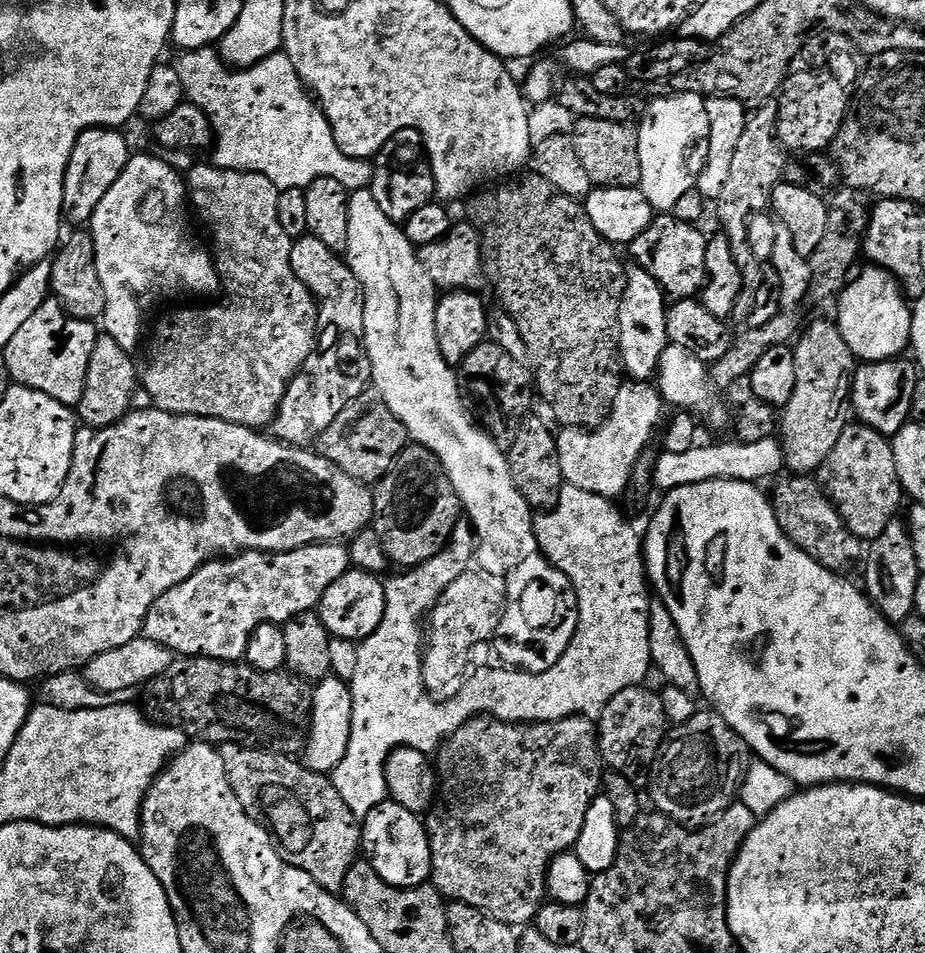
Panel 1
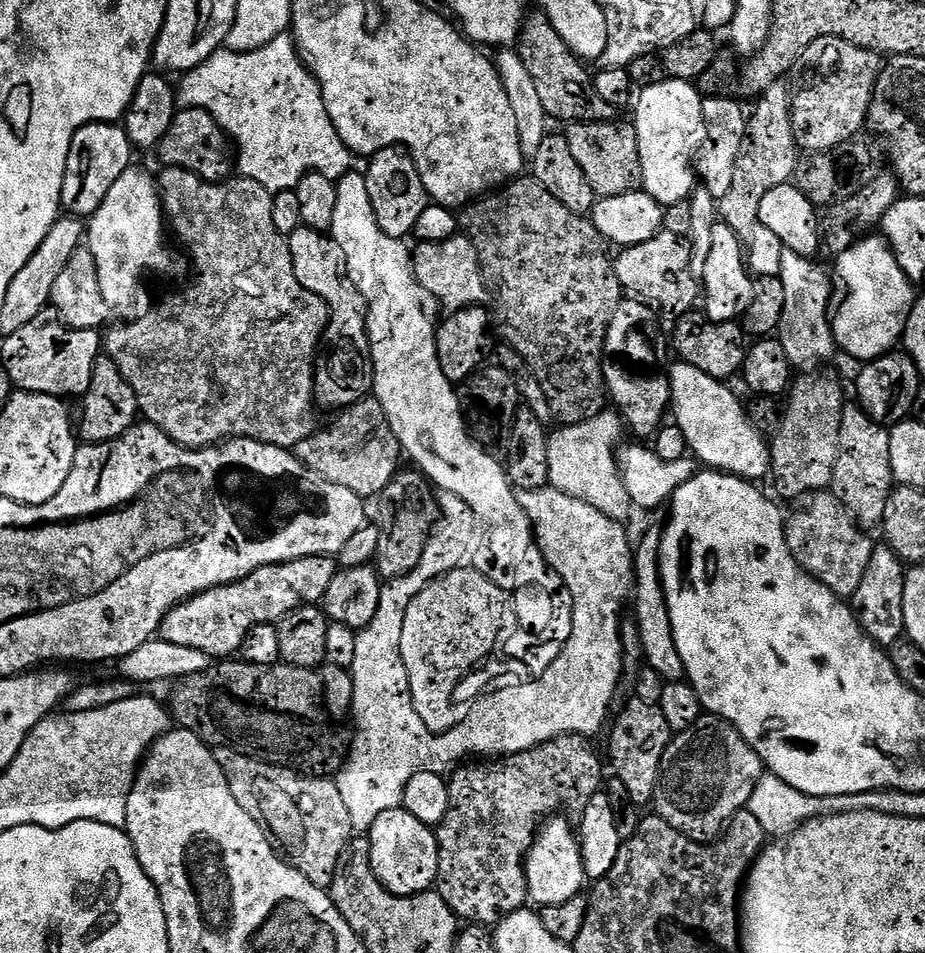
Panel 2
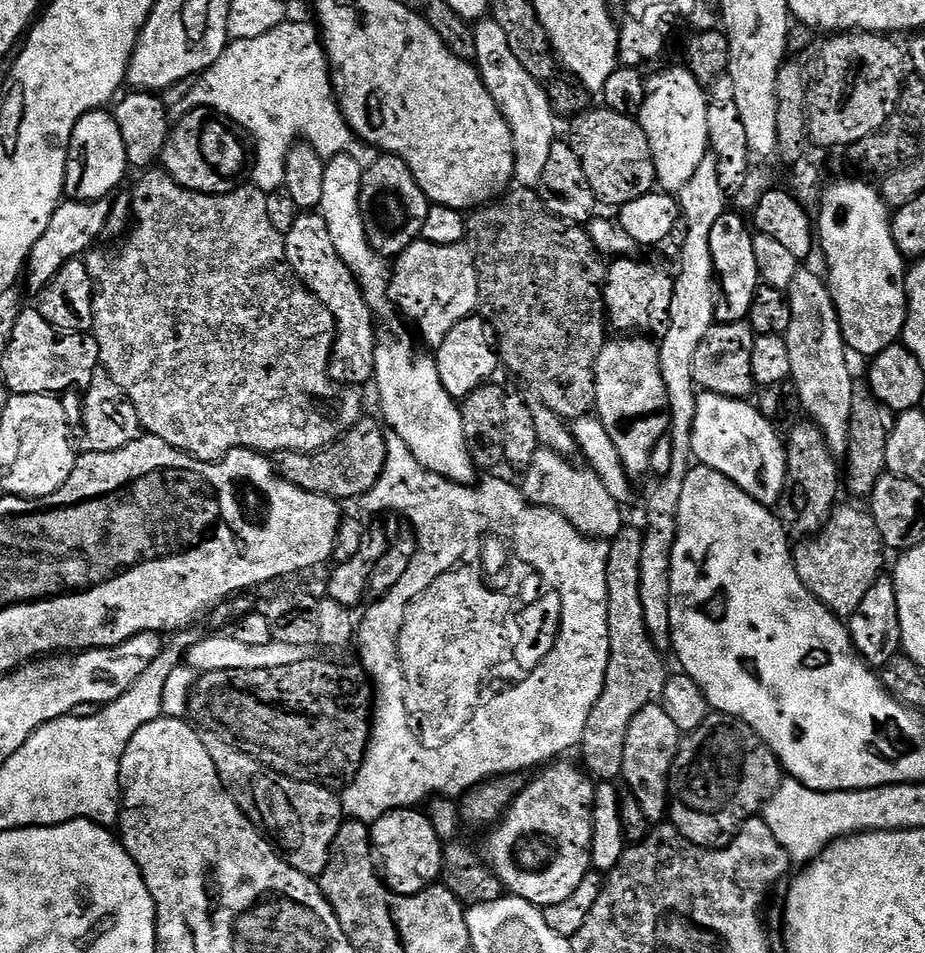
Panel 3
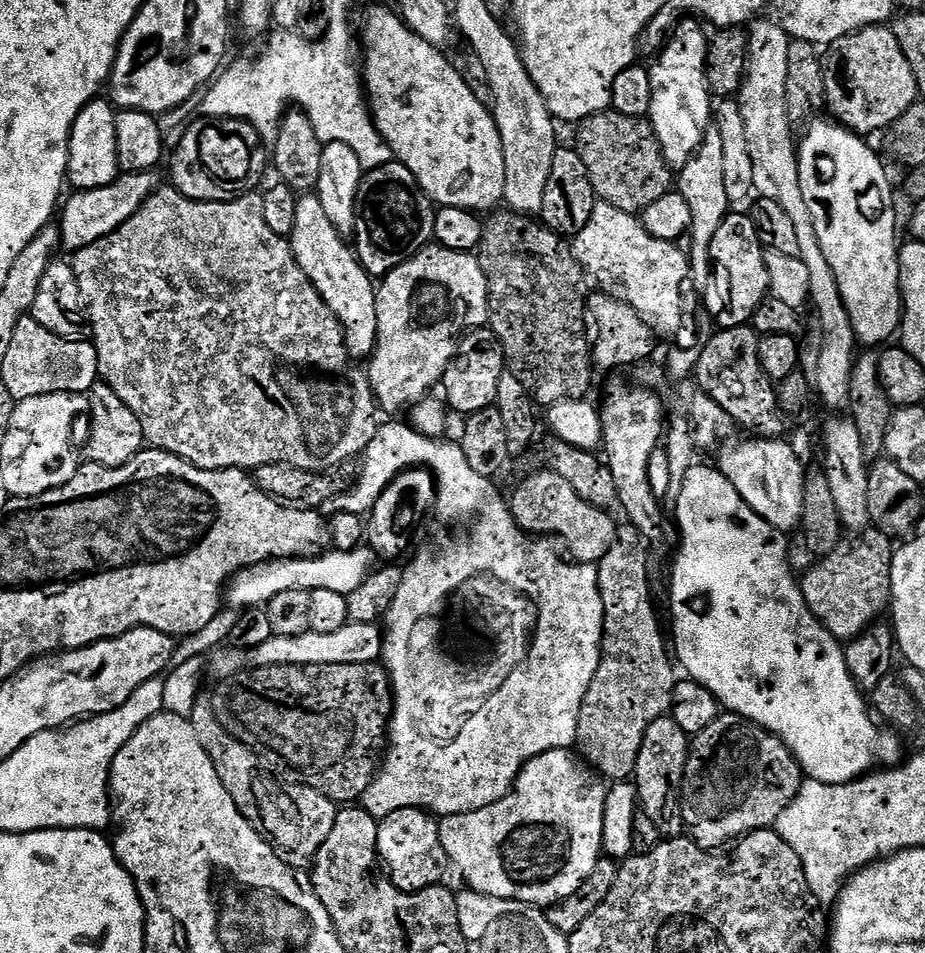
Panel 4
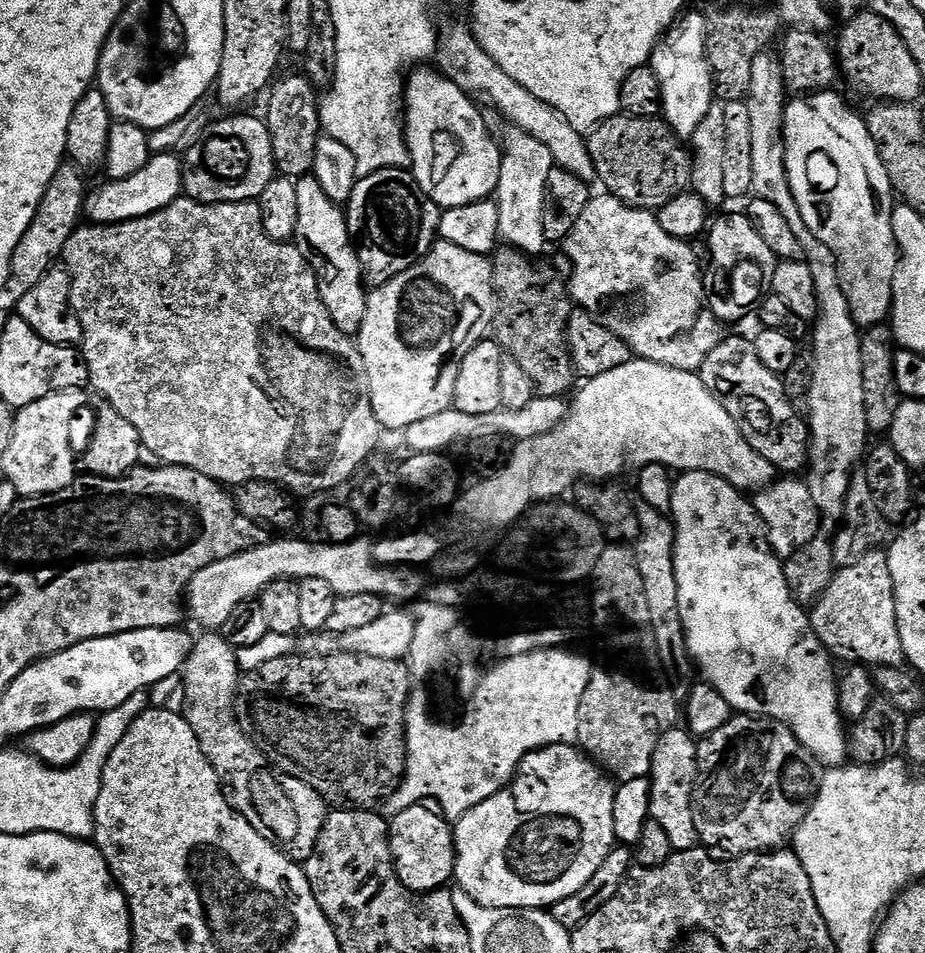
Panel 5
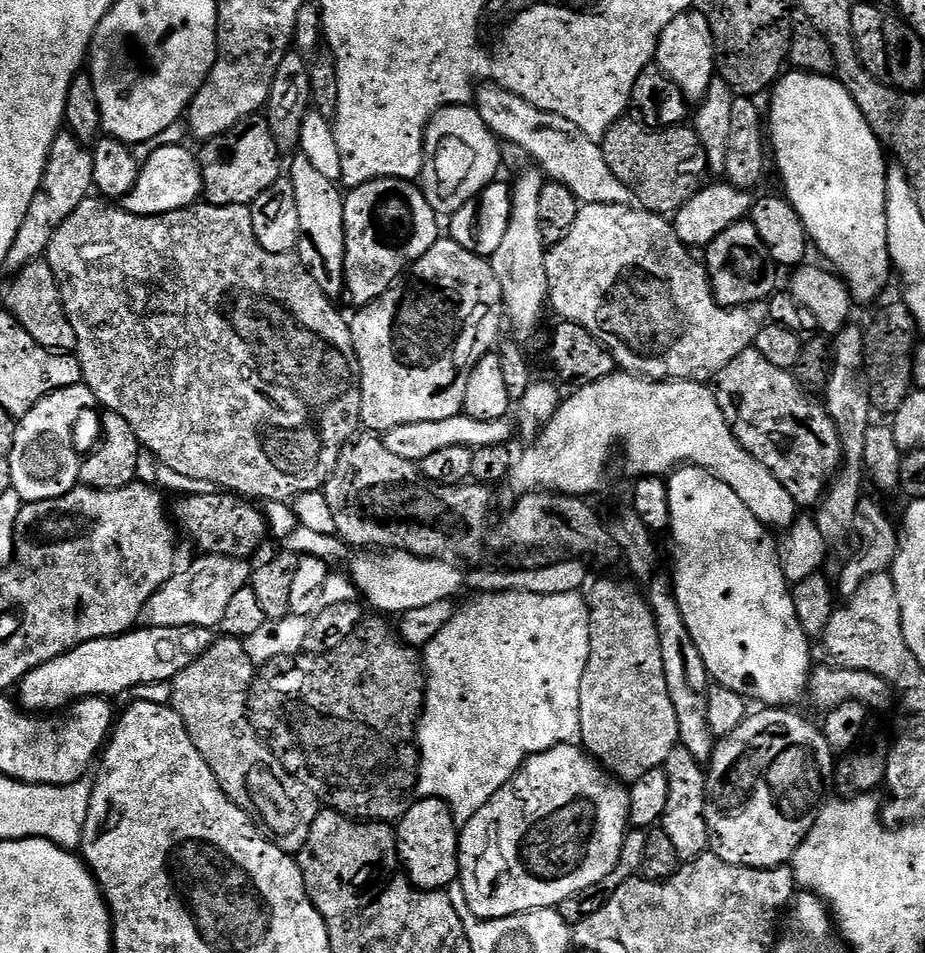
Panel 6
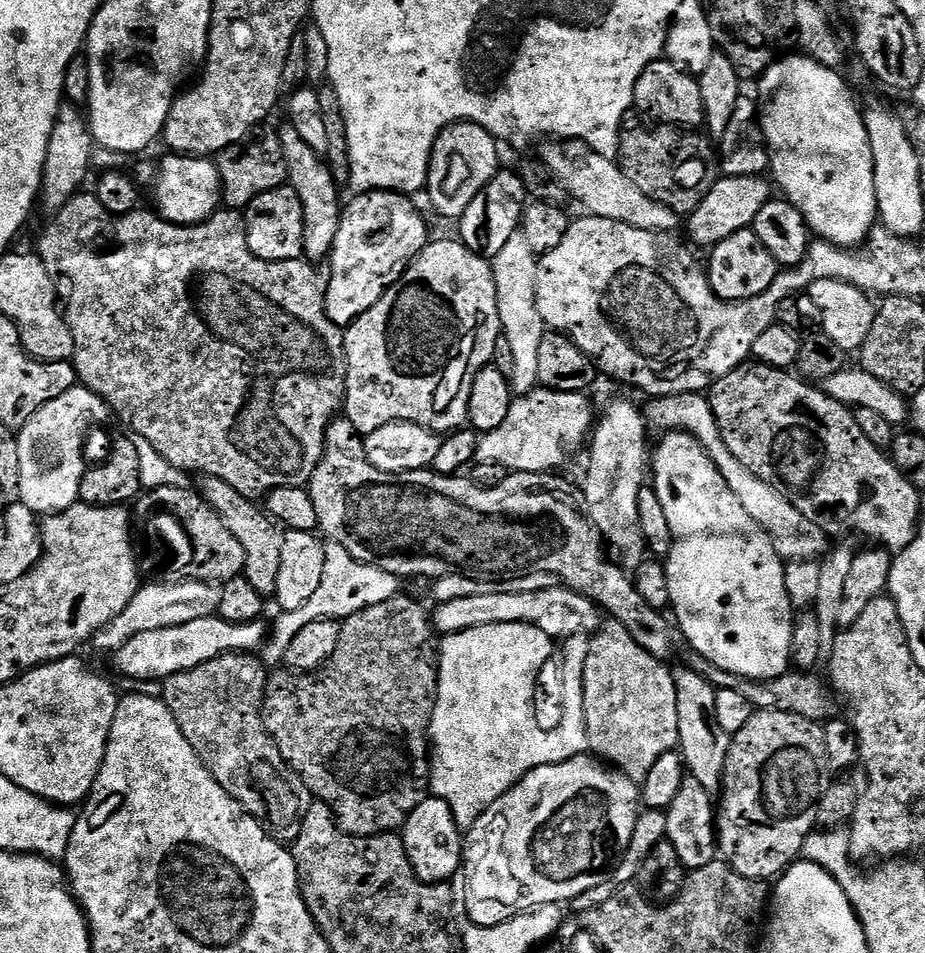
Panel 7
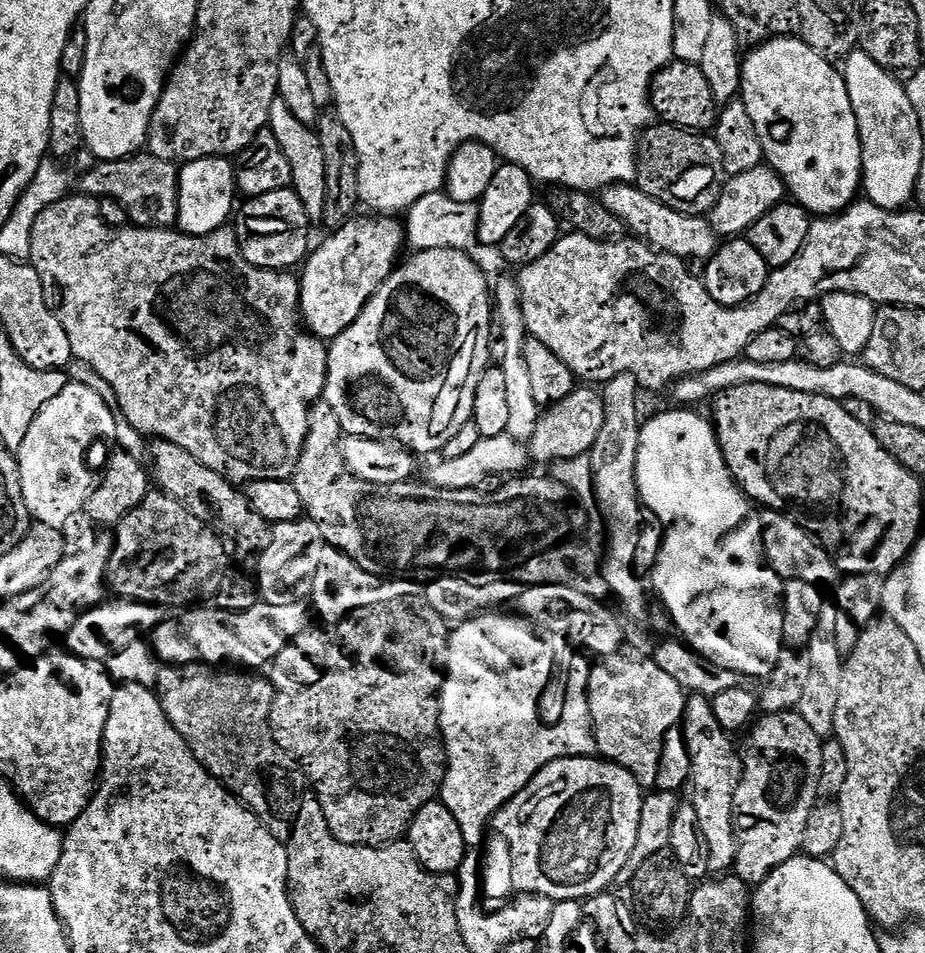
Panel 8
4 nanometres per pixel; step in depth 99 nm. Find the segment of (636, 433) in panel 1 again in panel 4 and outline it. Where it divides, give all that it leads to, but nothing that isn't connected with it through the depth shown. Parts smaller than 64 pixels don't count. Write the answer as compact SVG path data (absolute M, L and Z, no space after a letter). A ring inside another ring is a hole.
M553 470L536 472L529 480L522 481L510 497L510 505L518 527L531 534L561 536L568 547L567 555L577 564L599 565L616 537L617 521L612 521L605 509L580 498L565 478Z

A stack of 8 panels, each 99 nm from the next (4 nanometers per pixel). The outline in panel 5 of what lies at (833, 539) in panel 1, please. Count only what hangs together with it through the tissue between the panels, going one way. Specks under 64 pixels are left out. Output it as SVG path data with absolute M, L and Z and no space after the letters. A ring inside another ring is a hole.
M870 551L858 562L840 568L830 586L811 605L810 615L814 634L818 634L824 649L837 661L886 668L898 668L905 663L887 551Z

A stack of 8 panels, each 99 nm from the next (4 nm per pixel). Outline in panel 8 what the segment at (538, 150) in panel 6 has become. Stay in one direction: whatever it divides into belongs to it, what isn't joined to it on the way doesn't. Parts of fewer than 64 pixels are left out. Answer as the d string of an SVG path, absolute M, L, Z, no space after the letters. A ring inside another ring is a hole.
M635 183L614 184L603 189L602 201L606 210L616 215L633 237L643 240L645 244L651 244L659 251L669 252L685 262L693 260L707 262L716 253L718 237L705 217L691 216L666 206L658 202L658 198L650 198L650 194L646 194L643 187Z

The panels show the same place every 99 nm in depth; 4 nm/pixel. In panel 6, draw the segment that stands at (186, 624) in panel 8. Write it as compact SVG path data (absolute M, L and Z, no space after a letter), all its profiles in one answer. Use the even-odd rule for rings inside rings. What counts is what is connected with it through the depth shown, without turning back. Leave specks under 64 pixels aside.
M141 627L139 630L125 632L122 636L111 636L101 640L91 640L26 674L18 685L18 703L25 712L33 714L56 714L67 709L78 700L89 696L116 698L119 692L128 694L132 688L143 684L163 684L171 682L186 666L190 666L212 644L214 632L211 628L155 628Z

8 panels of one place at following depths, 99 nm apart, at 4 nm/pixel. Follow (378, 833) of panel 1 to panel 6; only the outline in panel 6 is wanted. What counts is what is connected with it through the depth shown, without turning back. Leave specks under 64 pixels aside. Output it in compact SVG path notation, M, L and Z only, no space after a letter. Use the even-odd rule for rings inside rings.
M417 799L409 807L408 813L400 817L394 831L401 865L415 887L444 890L457 883L460 875L460 832L443 800Z

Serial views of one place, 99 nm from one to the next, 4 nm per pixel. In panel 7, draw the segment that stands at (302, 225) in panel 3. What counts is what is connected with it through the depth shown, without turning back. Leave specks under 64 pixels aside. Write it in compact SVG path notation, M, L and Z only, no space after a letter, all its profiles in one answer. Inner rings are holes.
M291 126L279 129L280 141L282 142L282 154L286 158L288 167L287 183L298 194L302 202L302 214L304 215L304 256L309 261L327 261L332 255L334 238L338 234L342 200L340 204L340 192L336 179L328 168L327 159L321 153L315 152L300 135L298 130Z

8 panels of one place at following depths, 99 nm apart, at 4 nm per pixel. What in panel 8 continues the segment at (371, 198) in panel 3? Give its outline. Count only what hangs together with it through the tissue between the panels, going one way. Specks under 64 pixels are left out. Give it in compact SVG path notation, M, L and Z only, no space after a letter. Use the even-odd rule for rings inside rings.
M363 214L348 220L335 229L320 245L311 249L310 255L303 261L304 273L299 273L300 315L303 323L313 336L319 336L325 342L337 340L352 325L368 305L368 299L388 281L388 275L397 267L401 259L400 247L406 244L406 228L399 219L388 214Z

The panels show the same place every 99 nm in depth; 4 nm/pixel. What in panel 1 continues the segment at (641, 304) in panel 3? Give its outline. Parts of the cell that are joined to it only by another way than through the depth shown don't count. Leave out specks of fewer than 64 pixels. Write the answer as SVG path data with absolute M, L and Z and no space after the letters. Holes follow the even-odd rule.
M660 214L652 221L652 225L638 238L634 238L630 245L630 251L634 259L635 267L646 270L654 282L658 282L660 291L665 297L676 300L686 300L695 297L704 287L707 280L706 274L706 250L709 237L703 236L692 224L679 220L676 214Z

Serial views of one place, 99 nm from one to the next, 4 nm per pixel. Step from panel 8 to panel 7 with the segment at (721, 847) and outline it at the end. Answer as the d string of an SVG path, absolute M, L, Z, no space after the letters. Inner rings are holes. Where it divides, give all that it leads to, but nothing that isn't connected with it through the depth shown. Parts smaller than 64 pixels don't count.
M687 666L675 669L672 677L678 694L678 738L680 739L678 751L684 759L687 775L698 778L698 782L706 786L708 793L719 793L730 736L722 730L722 726L718 726L718 717L714 714L717 688L705 676Z

